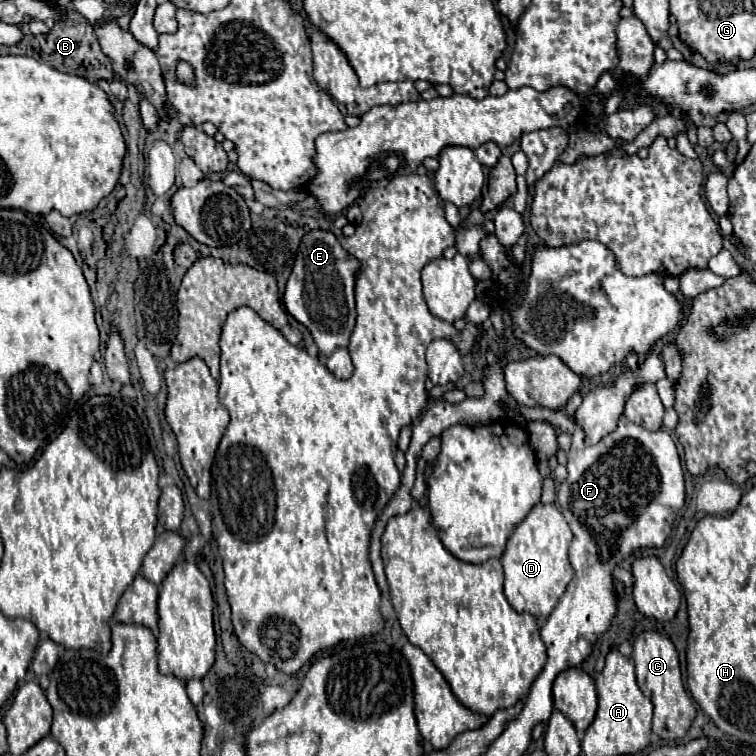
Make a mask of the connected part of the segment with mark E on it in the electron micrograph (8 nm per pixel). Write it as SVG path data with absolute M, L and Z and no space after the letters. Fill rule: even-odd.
M310 230L308 234L302 236L292 274L286 282L282 302L288 314L294 316L300 324L304 324L310 330L322 356L330 356L336 348L348 348L348 340L356 320L354 284L358 272L360 272L360 260L350 256L340 246L338 238L332 232Z

